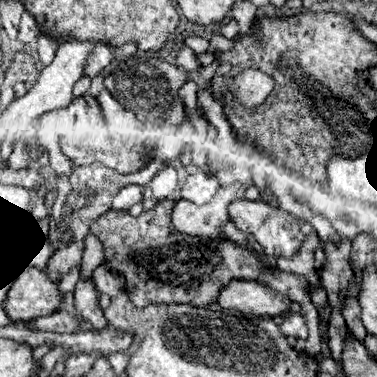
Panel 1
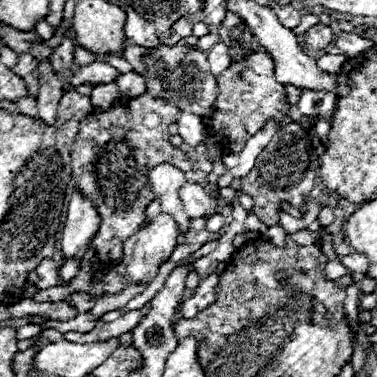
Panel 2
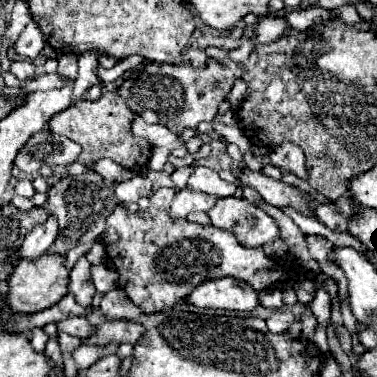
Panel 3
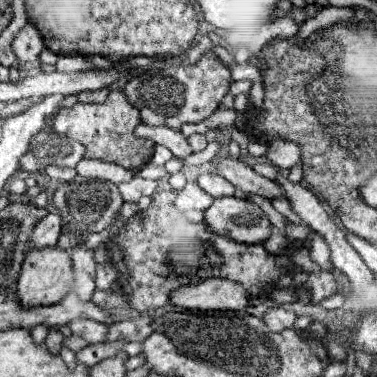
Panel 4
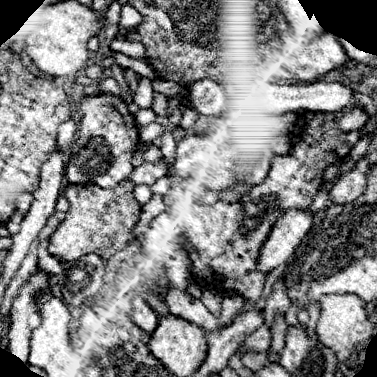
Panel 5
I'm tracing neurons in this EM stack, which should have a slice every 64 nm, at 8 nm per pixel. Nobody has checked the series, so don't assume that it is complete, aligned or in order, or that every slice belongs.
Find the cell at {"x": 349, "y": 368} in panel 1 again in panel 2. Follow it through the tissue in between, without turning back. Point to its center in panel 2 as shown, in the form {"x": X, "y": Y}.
{"x": 0, "y": 347}

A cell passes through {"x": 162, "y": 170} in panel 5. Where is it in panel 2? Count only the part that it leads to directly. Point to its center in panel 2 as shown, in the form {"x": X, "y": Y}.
{"x": 249, "y": 154}

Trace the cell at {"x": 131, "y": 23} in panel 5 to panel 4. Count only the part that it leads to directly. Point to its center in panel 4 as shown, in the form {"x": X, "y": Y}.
{"x": 328, "y": 17}

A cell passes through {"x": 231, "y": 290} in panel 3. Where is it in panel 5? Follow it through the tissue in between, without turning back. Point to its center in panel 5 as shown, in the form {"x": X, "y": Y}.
{"x": 280, "y": 245}

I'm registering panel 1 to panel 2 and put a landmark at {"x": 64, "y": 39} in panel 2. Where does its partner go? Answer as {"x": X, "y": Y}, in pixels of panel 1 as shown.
{"x": 55, "y": 325}

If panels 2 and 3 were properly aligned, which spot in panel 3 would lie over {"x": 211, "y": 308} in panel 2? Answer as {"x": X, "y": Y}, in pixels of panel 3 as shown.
{"x": 306, "y": 158}

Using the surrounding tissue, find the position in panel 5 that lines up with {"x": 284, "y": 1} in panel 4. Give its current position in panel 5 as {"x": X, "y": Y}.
{"x": 90, "y": 6}

